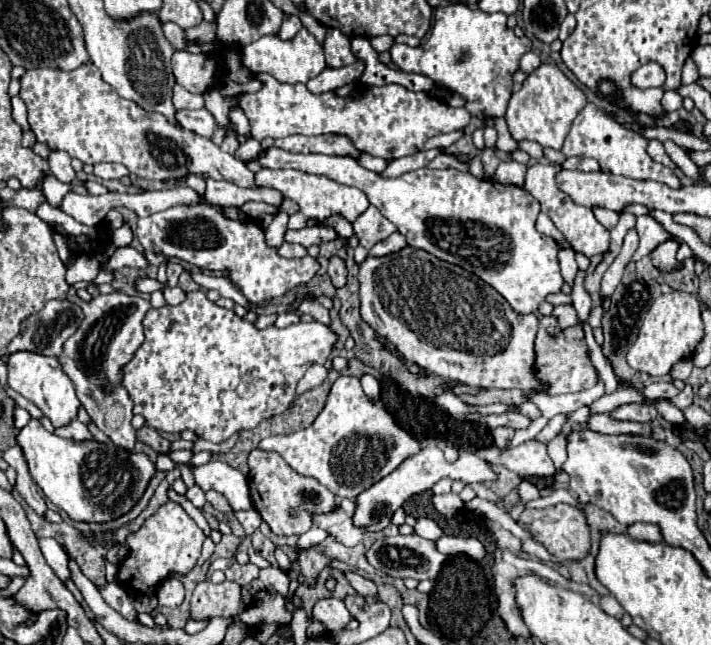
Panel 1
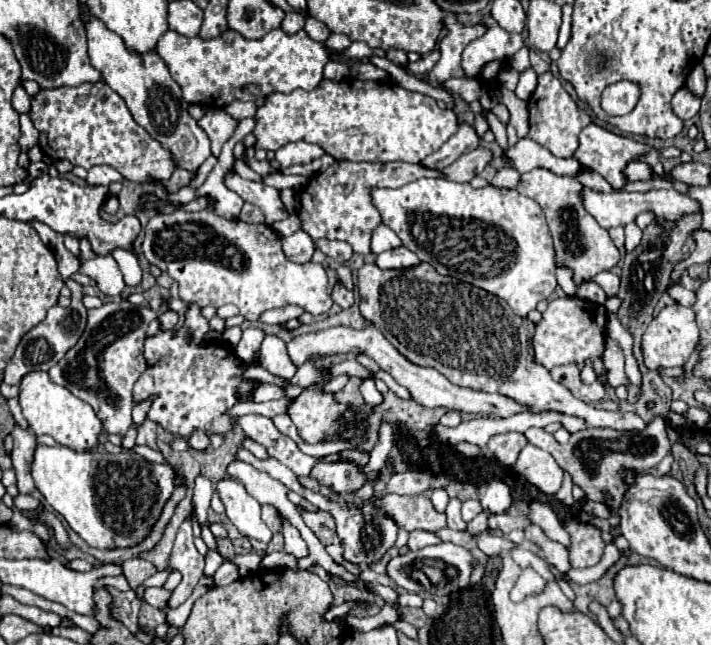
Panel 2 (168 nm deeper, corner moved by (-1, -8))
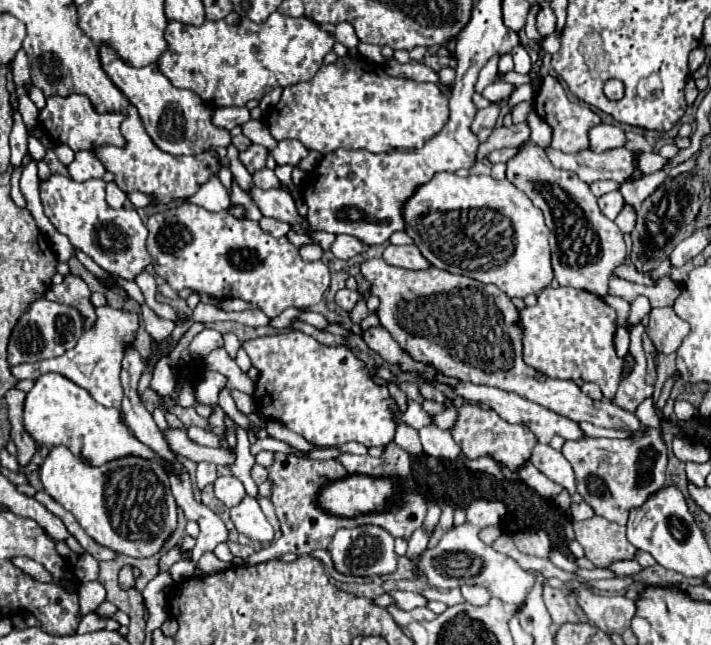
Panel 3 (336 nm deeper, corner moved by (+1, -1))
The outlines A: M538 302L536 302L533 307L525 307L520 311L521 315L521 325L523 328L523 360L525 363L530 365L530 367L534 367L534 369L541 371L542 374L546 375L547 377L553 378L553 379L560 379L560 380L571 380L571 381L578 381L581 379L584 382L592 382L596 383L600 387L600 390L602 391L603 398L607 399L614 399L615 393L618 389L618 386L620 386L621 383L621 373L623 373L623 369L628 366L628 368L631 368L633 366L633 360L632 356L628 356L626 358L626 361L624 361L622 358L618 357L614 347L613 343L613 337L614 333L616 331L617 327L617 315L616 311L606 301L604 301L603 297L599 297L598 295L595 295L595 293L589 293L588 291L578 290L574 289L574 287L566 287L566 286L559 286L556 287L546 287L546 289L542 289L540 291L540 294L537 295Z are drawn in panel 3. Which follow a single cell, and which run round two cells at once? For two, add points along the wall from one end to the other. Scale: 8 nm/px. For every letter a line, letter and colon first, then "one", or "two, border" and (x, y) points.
A: one

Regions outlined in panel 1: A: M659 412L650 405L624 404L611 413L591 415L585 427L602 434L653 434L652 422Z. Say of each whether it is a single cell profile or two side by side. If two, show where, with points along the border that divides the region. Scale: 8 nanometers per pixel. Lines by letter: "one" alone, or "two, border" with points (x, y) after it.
A: two, border (611, 413), (617, 419), (645, 422), (651, 425)

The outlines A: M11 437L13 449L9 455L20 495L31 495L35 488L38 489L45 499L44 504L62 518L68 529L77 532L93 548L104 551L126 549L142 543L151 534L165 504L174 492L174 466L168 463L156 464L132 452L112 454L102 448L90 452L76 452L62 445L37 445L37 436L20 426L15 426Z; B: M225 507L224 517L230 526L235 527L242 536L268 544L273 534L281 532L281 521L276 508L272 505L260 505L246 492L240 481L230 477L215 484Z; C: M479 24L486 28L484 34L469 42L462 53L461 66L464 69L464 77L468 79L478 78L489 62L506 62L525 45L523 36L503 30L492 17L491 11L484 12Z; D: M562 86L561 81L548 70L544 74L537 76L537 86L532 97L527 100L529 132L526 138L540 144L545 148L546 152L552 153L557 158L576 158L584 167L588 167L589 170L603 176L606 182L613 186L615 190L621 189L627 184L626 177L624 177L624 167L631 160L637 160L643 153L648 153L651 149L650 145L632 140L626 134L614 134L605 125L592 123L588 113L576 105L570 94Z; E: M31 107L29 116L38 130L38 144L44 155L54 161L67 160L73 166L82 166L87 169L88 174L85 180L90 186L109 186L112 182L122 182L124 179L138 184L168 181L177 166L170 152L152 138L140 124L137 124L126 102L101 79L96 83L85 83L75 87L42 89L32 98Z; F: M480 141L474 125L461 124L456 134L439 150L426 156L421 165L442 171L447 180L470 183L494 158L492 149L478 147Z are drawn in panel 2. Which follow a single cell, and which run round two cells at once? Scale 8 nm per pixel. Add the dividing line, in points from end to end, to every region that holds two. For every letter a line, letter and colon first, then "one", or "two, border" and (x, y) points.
A: two, border (37, 445), (30, 467), (35, 487)
B: two, border (261, 505), (260, 517), (273, 533)
C: one
D: two, border (591, 123), (588, 123), (579, 132), (578, 144), (573, 156)
E: two, border (87, 169), (92, 165), (106, 164), (113, 167), (124, 178)
F: two, border (477, 147), (462, 153), (440, 170)

